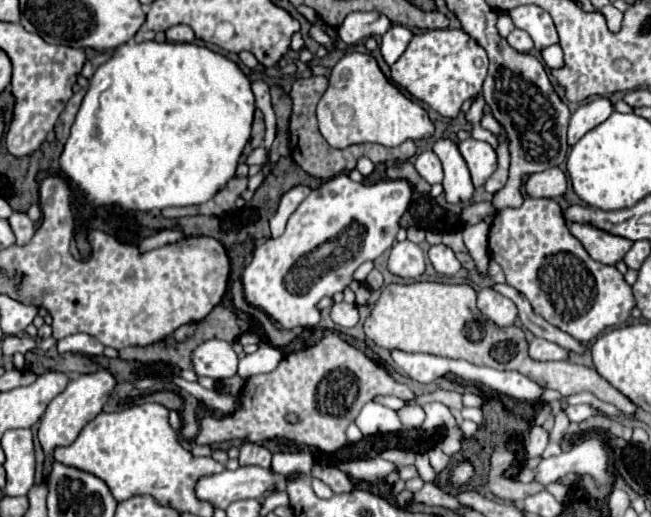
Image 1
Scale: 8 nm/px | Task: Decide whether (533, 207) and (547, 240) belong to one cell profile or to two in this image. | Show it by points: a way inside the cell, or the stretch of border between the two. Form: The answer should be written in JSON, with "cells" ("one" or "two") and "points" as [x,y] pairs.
{"cells":"one","points":[[531,225]]}

